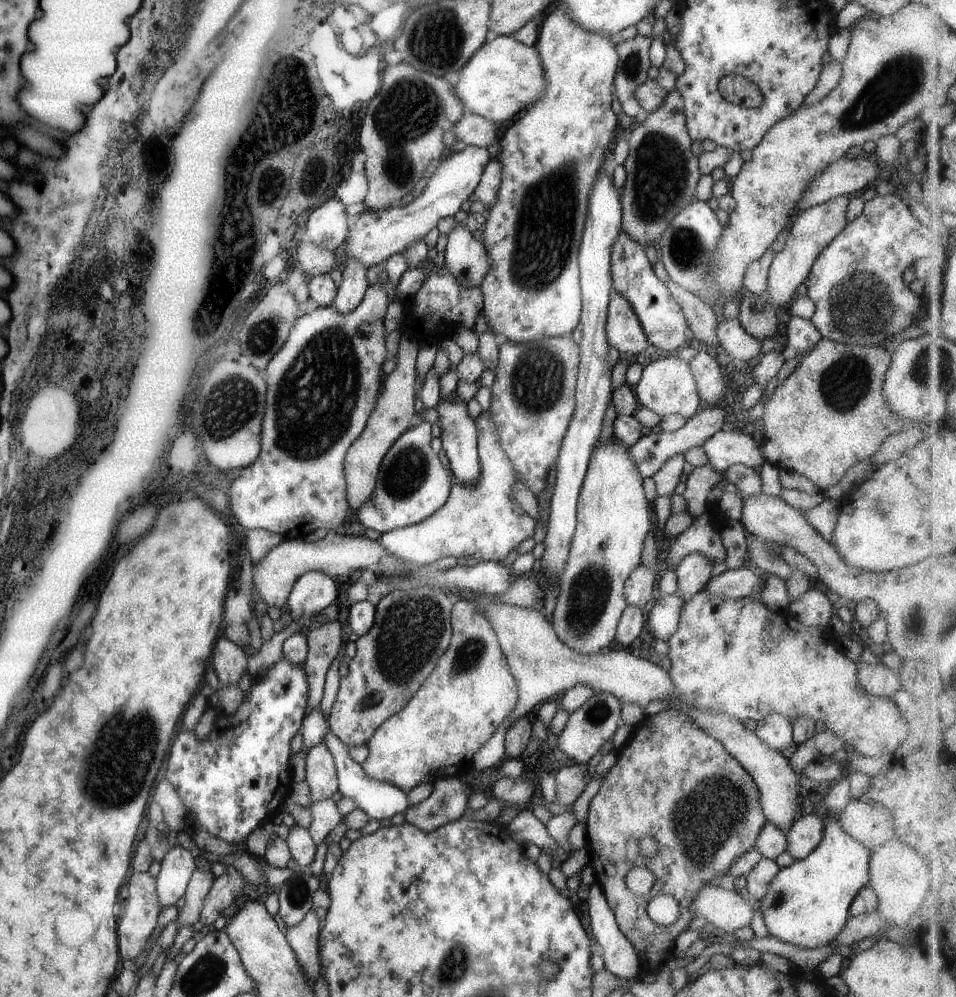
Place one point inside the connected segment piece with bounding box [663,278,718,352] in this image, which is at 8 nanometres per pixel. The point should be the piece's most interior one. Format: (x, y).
(701, 319)

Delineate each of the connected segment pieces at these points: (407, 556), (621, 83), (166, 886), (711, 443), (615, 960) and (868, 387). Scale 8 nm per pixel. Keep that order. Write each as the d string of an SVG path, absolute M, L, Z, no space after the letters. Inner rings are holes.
M487 411L474 419L476 449L480 471L472 485L452 482L448 497L426 519L381 533L377 541L390 555L411 566L429 565L446 556L456 559L473 556L480 561L501 562L508 552L533 534L536 524L510 495L511 487L519 481L517 473L501 448L495 423Z
M635 35L633 39L617 39L614 46L618 63L614 74L613 92L620 102L622 112L633 120L642 114L634 92L637 85L648 79L646 72L651 66L648 59L651 41L651 37Z
M178 844L166 848L155 878L160 908L173 906L175 901L184 894L191 873L195 869L196 860L185 848Z
M719 429L700 447L706 452L711 466L722 474L731 465L743 465L753 469L755 466L761 466L763 462L747 429Z
M593 882L590 885L588 899L589 926L597 944L601 946L601 958L604 968L613 976L626 981L638 980L641 975L639 957L625 935L615 922L602 888Z
M821 338L821 340L798 362L793 372L776 386L776 389L773 390L771 396L769 396L764 403L763 410L760 411L762 418L759 423L762 425L763 429L761 441L765 460L769 464L775 466L775 468L785 471L793 470L793 472L805 476L805 478L807 478L809 482L813 482L814 486L822 493L826 488L837 484L850 466L871 456L887 436L907 428L911 423L892 415L891 411L887 408L886 402L883 400L882 384L885 371L890 365L890 353L891 348L846 345L845 343L831 342L830 340Z

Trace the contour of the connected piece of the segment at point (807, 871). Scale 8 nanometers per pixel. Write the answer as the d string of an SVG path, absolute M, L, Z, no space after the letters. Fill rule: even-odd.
M831 814L831 817L833 819L824 824L822 839L817 846L802 859L795 859L787 867L779 868L767 885L765 894L759 900L761 903L759 911L769 937L778 938L780 941L804 949L828 944L829 941L835 939L835 935L849 918L848 908L853 897L861 887L867 885L870 850L840 827L835 814Z

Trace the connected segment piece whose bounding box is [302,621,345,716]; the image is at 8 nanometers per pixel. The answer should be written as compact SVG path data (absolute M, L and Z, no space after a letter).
M329 621L307 630L307 656L302 662L306 676L307 694L304 716L314 708L319 707L323 696L323 681L325 672L335 656L342 653L345 636L341 634L338 621Z

